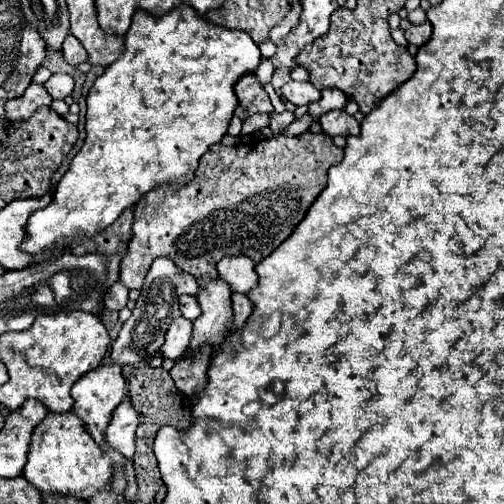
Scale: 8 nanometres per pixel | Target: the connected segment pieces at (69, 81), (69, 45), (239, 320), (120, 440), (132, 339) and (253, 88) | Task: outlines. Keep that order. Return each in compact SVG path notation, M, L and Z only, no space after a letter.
M53 74L45 84L45 90L51 94L55 100L63 100L71 94L73 90L73 78L69 74Z
M71 34L63 40L61 52L63 52L65 62L67 62L67 64L71 64L71 66L81 64L81 62L85 62L85 60L87 60L87 52L85 52L85 48L83 48L83 46L79 44L79 40L77 40L75 36L71 36Z
M233 294L233 310L235 310L235 316L233 316L233 330L239 330L247 318L253 314L253 302L247 298L247 294Z
M123 400L105 430L105 440L111 448L119 450L125 458L133 458L135 452L135 430L139 426L139 414L129 400Z
M157 258L145 278L145 284L141 288L141 294L135 302L131 318L123 324L117 340L111 344L111 360L117 366L133 366L141 360L151 360L153 354L159 352L159 348L165 342L165 332L175 316L179 316L177 308L177 298L183 294L197 296L199 294L199 284L197 278L191 276L189 272L183 272L175 262L169 258Z
M255 74L243 76L237 82L235 94L239 98L239 106L235 110L235 116L239 116L241 120L245 120L257 112L273 112L271 100L269 100L267 92L263 90L263 86L259 84L259 80L255 78Z

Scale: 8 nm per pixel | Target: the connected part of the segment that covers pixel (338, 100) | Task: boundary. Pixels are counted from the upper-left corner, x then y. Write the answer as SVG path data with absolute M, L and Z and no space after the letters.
M327 88L321 92L321 98L313 104L309 104L309 114L313 116L323 116L329 110L341 110L347 104L345 92L339 92L337 88Z

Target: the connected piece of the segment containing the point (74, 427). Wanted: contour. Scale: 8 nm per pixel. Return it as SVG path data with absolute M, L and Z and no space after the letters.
M73 410L57 414L47 412L45 420L33 430L27 464L23 468L23 476L43 492L49 494L73 494L81 500L87 500L93 492L89 488L103 488L111 480L110 457L91 440L83 422L77 418Z

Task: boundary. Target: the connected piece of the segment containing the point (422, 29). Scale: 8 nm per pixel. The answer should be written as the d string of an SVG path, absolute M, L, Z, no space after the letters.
M425 22L425 24L411 24L407 30L405 30L405 36L407 36L407 40L411 42L411 44L415 44L415 46L423 46L429 38L431 38L431 32L433 32L433 28L431 28L431 24L429 22Z

